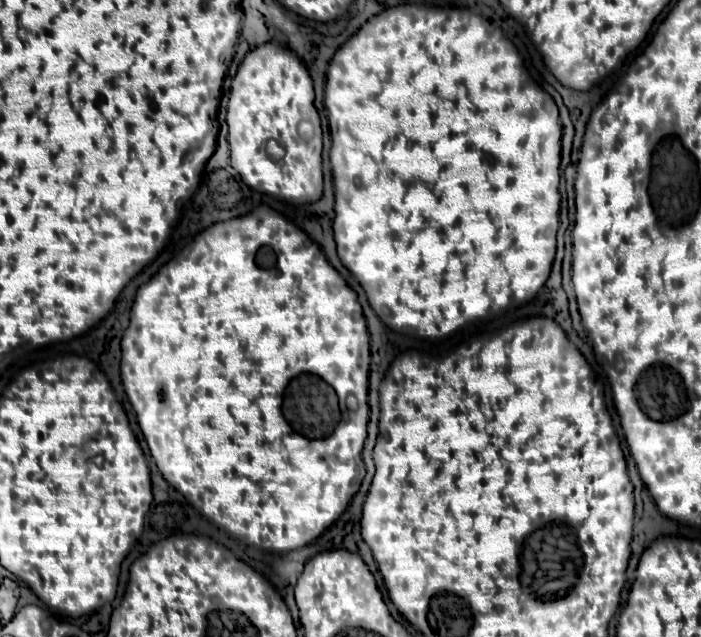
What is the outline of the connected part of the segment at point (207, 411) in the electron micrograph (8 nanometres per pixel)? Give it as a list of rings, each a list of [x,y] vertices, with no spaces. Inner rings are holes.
[[[259,206],[257,210],[231,218],[227,222],[217,222],[196,235],[180,254],[171,258],[167,264],[159,268],[159,272],[143,286],[139,286],[133,306],[131,306],[131,324],[121,340],[121,380],[133,410],[137,412],[139,426],[145,434],[151,456],[155,458],[163,478],[179,490],[203,516],[207,516],[217,528],[225,526],[229,534],[241,534],[247,544],[259,546],[265,550],[289,552],[297,550],[309,542],[313,542],[325,528],[329,528],[349,506],[353,494],[359,490],[361,480],[365,478],[365,464],[361,458],[363,442],[367,438],[367,422],[369,422],[369,404],[367,404],[367,376],[370,373],[369,332],[365,326],[363,310],[357,300],[357,294],[345,284],[341,274],[327,262],[325,254],[299,226],[291,220],[285,220],[279,212],[269,206]],[[262,246],[269,246],[277,255],[273,268],[261,270],[255,264],[255,255]],[[311,372],[321,376],[327,384],[331,384],[337,392],[341,419],[339,426],[329,438],[309,440],[291,430],[281,414],[283,390],[289,378]],[[257,486],[265,486],[265,498],[261,498],[261,490]]]

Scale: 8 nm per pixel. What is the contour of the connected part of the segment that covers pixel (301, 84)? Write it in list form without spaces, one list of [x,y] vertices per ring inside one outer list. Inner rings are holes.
[[[265,42],[253,48],[243,62],[231,82],[231,96],[227,106],[227,126],[229,126],[229,146],[231,146],[231,166],[239,172],[243,182],[263,194],[271,194],[277,198],[293,200],[291,204],[313,202],[323,192],[323,170],[321,170],[321,120],[313,106],[313,82],[309,72],[301,64],[301,60],[289,50],[275,42]],[[269,138],[275,138],[287,150],[287,164],[283,160],[271,160],[265,144]]]

